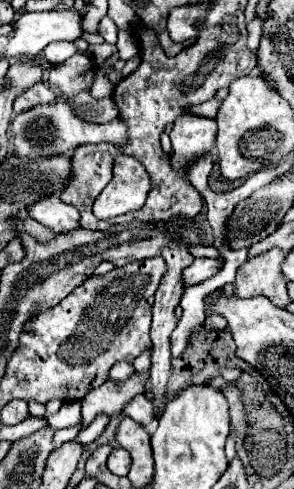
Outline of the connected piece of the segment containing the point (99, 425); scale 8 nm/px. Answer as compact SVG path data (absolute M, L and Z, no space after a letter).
M96 415L96 419L94 419L86 429L82 429L82 431L78 433L78 437L76 437L76 439L84 441L84 445L90 445L96 437L100 437L100 433L106 429L108 421L110 421L110 417L108 417L108 415Z

